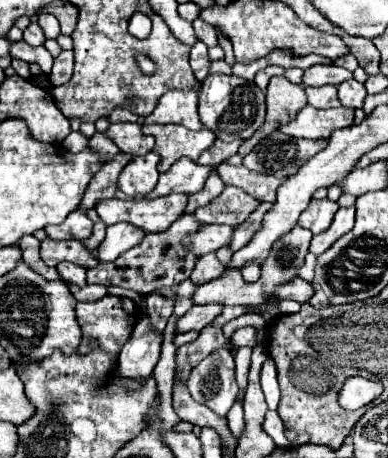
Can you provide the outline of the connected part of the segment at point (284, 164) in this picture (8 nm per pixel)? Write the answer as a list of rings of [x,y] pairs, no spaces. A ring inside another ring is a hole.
[[[273,131],[273,135],[261,139],[261,143],[243,157],[243,165],[251,171],[285,179],[295,173],[295,165],[299,167],[299,163],[323,151],[323,147],[327,147],[327,139],[295,139],[281,131]]]

